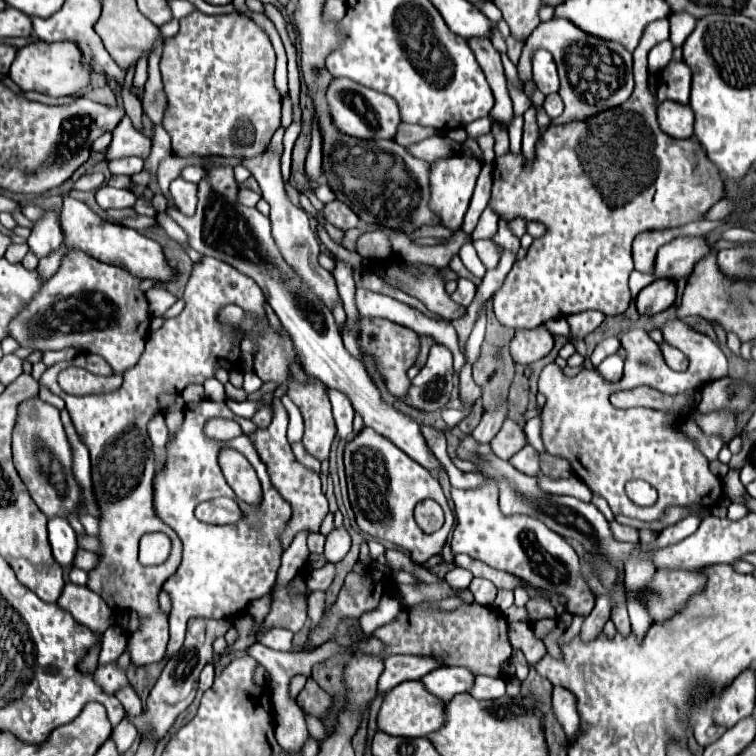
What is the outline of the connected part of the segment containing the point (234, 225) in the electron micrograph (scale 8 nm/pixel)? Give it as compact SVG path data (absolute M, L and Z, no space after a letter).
M210 167L206 169L208 177L198 185L198 209L192 217L182 215L180 211L166 211L170 219L174 219L188 235L188 243L192 249L202 253L204 257L220 259L246 277L254 279L256 285L262 289L268 305L276 311L280 323L290 331L304 371L316 379L320 379L330 389L344 393L354 411L362 417L364 427L378 431L378 435L392 441L398 449L402 449L408 457L418 461L422 467L430 469L432 475L438 475L440 463L430 453L424 435L420 433L418 425L398 413L394 407L380 399L378 389L374 387L372 379L368 377L360 359L352 357L346 347L342 345L342 335L334 323L332 311L326 307L322 299L318 299L308 285L298 277L294 267L290 267L270 231L270 219L262 215L258 209L242 207L236 199L238 185L234 181L232 167Z

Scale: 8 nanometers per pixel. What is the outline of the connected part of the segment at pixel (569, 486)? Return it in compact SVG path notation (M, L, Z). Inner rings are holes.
M538 473L536 479L538 479L538 487L542 491L550 493L550 495L572 495L572 497L578 497L582 501L592 499L592 491L576 475L570 475L568 479L552 479L552 477L544 475L544 473Z

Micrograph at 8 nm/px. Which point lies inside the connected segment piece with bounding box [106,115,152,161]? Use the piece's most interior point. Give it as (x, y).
(127, 141)

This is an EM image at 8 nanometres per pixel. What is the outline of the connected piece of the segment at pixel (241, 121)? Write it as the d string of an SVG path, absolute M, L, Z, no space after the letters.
M194 11L180 19L178 35L166 39L160 71L166 93L166 109L162 127L170 135L172 153L178 157L190 155L220 155L220 157L254 157L262 153L274 131L280 127L280 93L274 85L276 53L268 35L246 15L204 15Z

